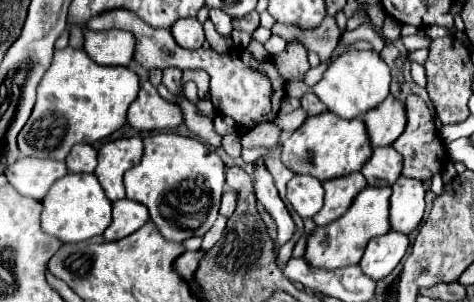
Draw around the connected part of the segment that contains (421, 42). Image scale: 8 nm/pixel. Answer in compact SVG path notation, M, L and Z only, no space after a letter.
M407 35L407 37L403 37L403 43L405 43L407 51L415 51L415 49L427 49L431 39L429 37L419 37L419 35Z

